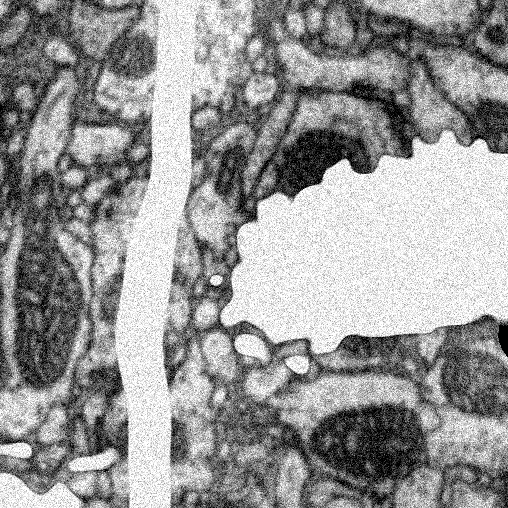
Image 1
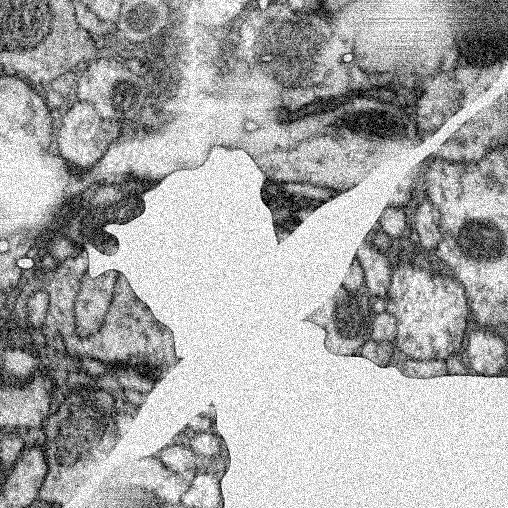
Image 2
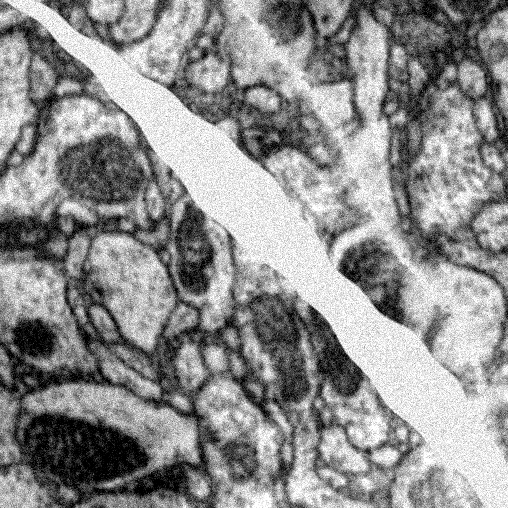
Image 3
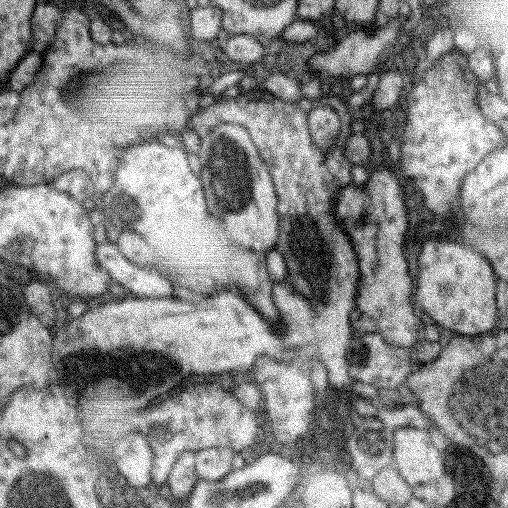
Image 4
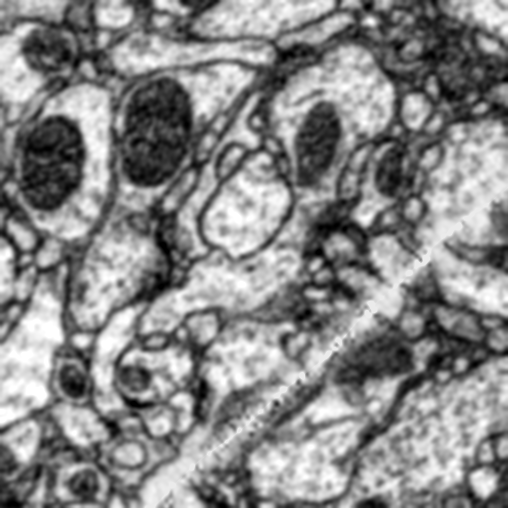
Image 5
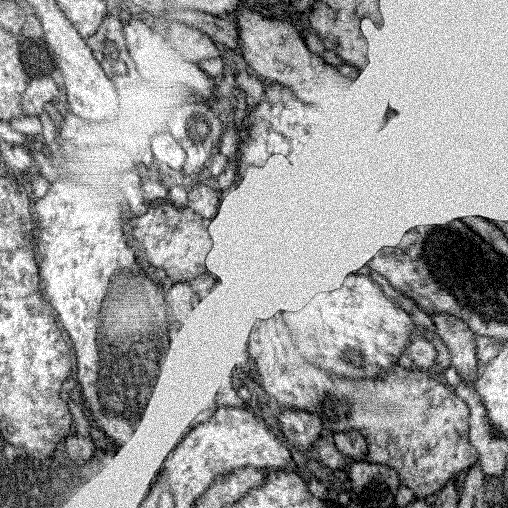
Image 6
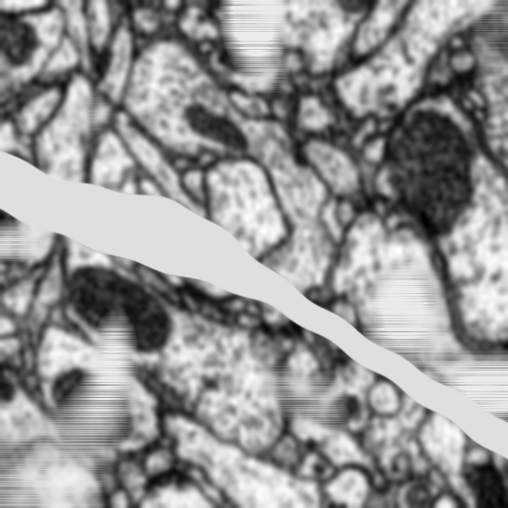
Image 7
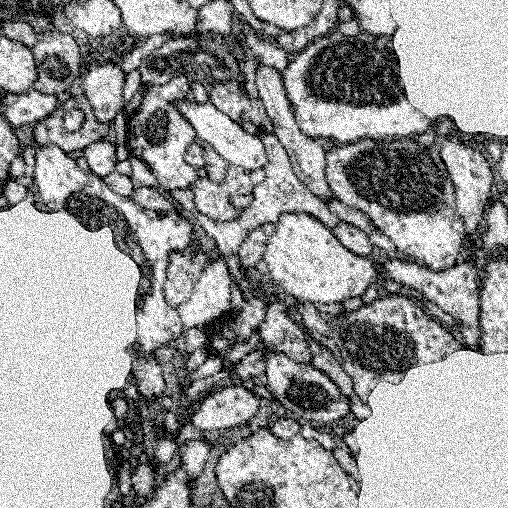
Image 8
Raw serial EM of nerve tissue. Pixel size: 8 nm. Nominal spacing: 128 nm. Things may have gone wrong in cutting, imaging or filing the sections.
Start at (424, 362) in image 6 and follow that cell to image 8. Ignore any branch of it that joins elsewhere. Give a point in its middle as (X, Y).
(354, 239)

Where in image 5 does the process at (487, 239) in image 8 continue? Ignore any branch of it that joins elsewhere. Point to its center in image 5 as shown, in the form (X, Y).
(162, 21)

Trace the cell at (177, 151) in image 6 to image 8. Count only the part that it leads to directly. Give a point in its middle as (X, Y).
(100, 155)

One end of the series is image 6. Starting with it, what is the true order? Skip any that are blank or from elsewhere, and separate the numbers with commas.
6, 7, 5, 8, 1, 3, 4, 2

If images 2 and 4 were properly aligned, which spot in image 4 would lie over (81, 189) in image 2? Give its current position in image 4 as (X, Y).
(378, 254)

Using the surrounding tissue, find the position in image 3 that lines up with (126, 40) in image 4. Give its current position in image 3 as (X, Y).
(111, 119)

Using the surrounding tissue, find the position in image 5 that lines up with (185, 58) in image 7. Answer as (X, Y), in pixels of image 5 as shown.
(376, 103)

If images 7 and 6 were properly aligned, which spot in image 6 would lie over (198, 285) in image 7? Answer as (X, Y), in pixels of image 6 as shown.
(377, 292)

